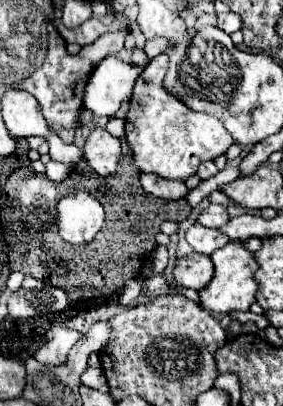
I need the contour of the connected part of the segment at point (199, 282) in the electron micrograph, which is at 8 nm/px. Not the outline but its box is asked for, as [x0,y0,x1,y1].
[173,252,213,290]

